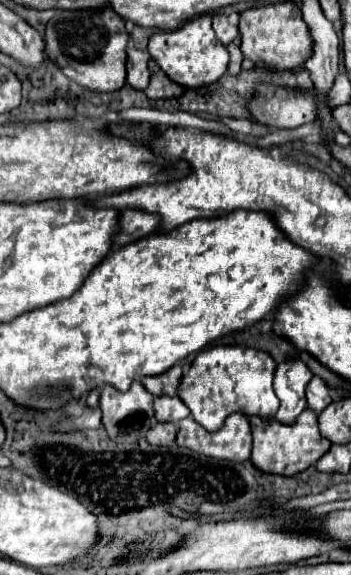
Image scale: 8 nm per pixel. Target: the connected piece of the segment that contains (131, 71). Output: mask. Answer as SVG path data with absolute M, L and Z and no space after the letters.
M133 45L127 47L127 83L133 89L145 89L149 85L149 53Z

